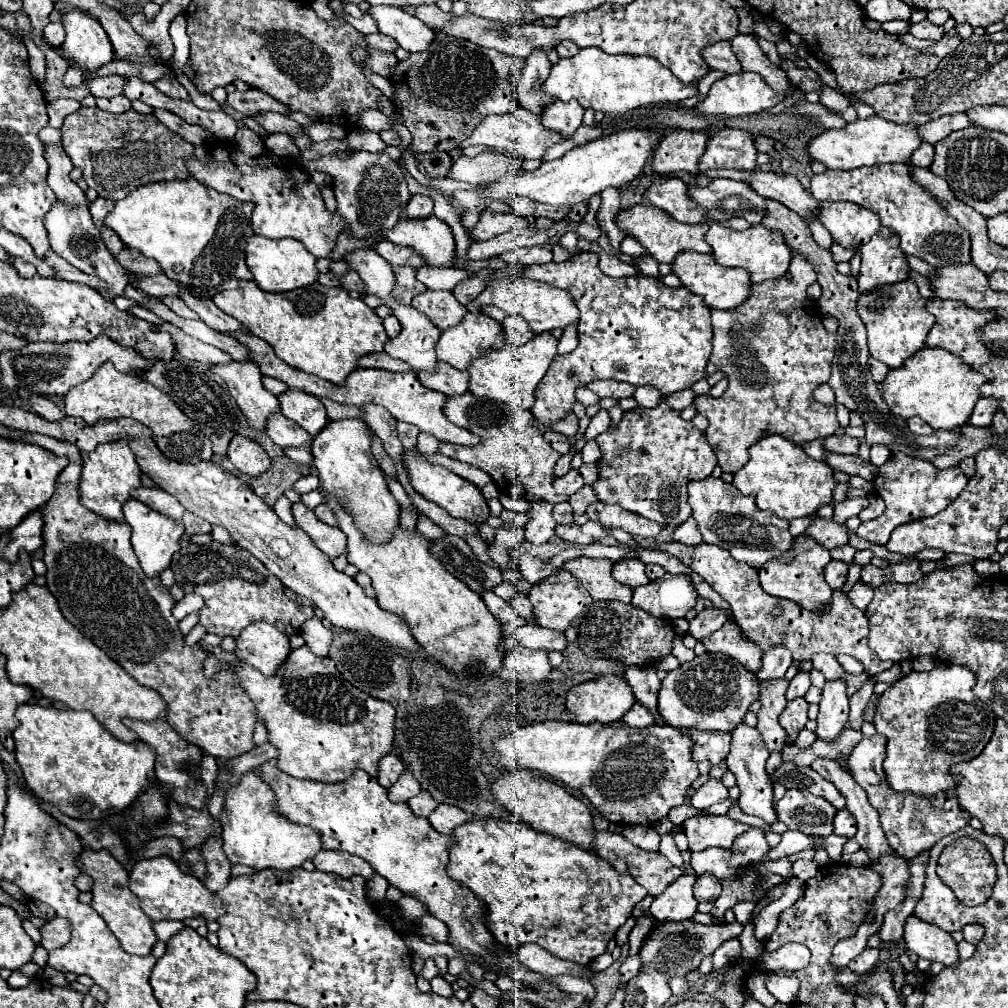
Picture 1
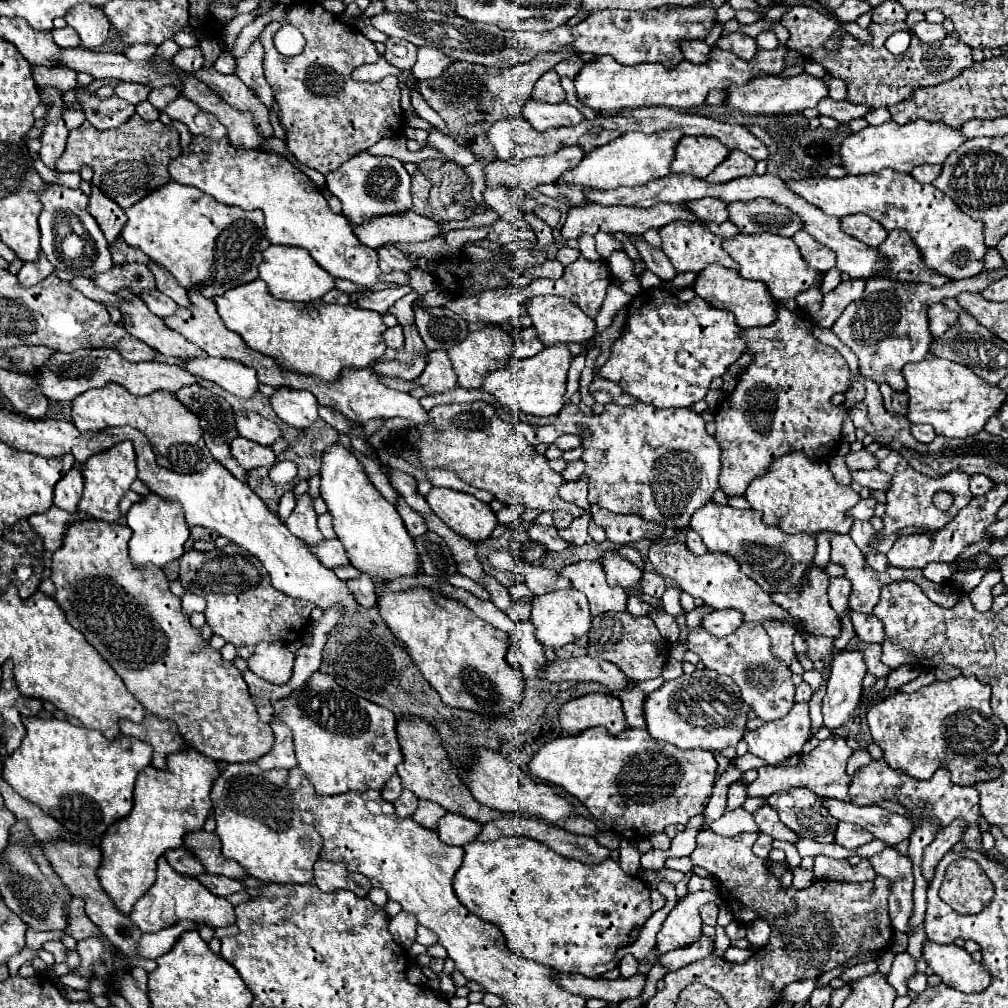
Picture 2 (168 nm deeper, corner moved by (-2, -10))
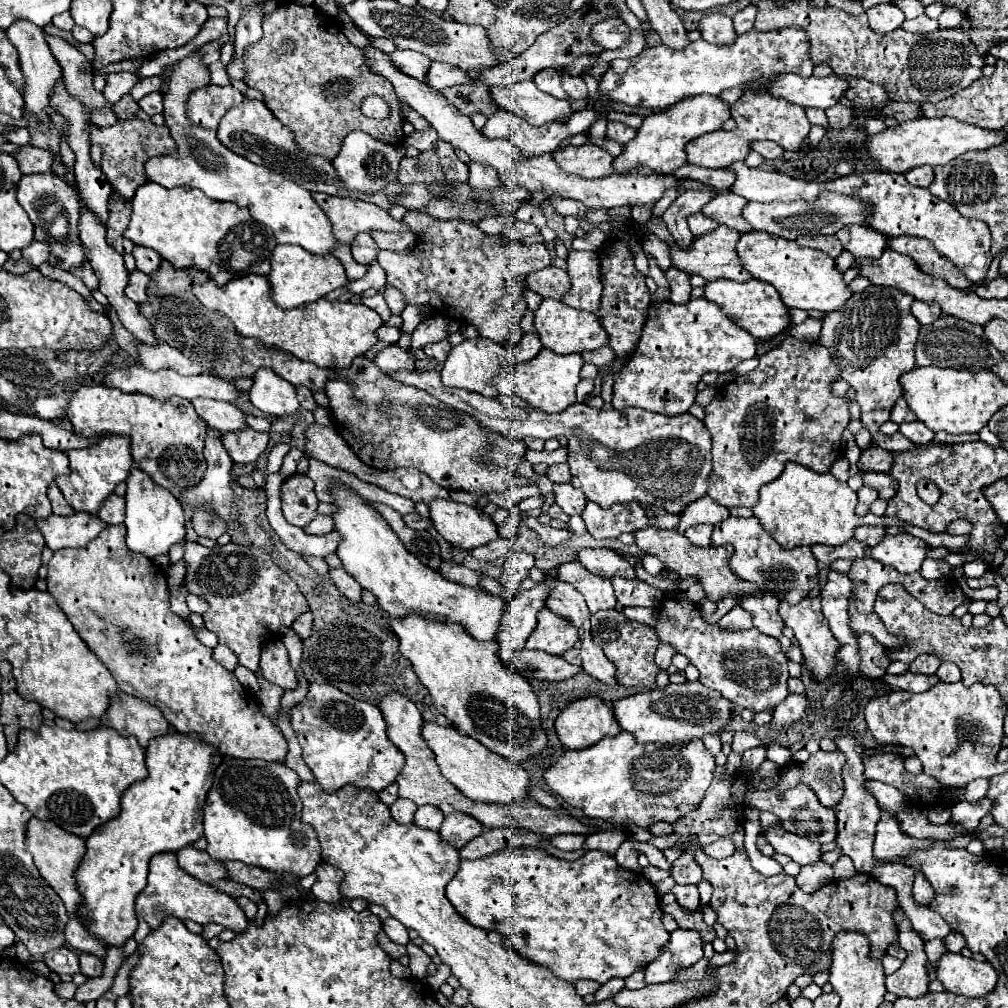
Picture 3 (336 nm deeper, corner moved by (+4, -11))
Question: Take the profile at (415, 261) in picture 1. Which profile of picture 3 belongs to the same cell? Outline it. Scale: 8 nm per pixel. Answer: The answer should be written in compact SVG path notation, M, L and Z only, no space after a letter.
M360 232L360 236L356 236L356 240L352 242L352 256L356 262L360 264L368 264L376 258L378 248L374 244L374 240L370 238L368 232Z

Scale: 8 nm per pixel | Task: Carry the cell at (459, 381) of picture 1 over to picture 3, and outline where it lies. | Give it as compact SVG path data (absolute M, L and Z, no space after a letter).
M442 340L442 342L434 342L434 344L426 344L424 352L426 352L426 356L438 360L438 364L442 366L444 360L446 360L446 356L448 356L448 352L450 352L450 348L452 346L448 344L448 340Z

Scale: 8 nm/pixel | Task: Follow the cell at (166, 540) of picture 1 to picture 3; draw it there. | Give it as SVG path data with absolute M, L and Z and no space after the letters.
M132 468L126 480L126 544L132 552L144 554L146 558L156 558L160 554L168 554L170 546L184 540L186 530L184 530L184 512L180 502L170 494L170 490L158 486L152 482L152 478L138 470Z

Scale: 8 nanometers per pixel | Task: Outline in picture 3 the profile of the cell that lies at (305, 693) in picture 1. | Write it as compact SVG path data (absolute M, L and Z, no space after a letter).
M310 684L306 698L290 710L290 722L302 746L302 758L324 792L336 792L346 784L380 792L396 782L406 764L404 754L386 736L386 722L380 710L334 686Z

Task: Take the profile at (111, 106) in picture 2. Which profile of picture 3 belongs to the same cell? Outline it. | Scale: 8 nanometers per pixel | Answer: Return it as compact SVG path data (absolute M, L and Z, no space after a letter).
M46 34L46 42L48 42L52 54L56 56L58 64L62 66L66 90L74 98L78 98L88 108L88 112L92 112L100 106L110 106L110 108L114 106L104 98L102 92L96 92L92 88L92 64L84 58L84 54L80 54L74 46L70 46L60 36Z

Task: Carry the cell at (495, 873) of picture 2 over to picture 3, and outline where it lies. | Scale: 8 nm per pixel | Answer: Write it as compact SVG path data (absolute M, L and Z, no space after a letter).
M506 848L506 850L500 850L496 854L490 854L490 856L484 856L484 858L478 858L478 860L462 860L460 862L460 868L456 872L456 876L448 882L446 886L446 898L450 900L450 904L456 908L456 912L468 920L472 926L478 926L478 928L484 928L484 930L496 930L500 932L502 936L506 936L512 946L516 948L516 952L520 956L524 956L526 960L530 962L536 962L536 964L544 964L548 966L558 978L566 980L566 982L578 982L578 980L594 980L598 984L606 984L610 978L628 978L632 976L634 972L646 968L652 960L656 960L656 956L660 956L662 948L668 944L670 940L670 934L664 930L662 926L662 910L660 910L660 900L658 900L658 892L654 890L652 882L646 880L640 872L630 872L630 870L624 870L622 866L618 866L616 858L608 852L602 852L602 850L590 850L586 852L582 858L574 860L574 862L568 862L568 860L560 860L560 858L554 858L550 856L548 852L544 852L542 848Z

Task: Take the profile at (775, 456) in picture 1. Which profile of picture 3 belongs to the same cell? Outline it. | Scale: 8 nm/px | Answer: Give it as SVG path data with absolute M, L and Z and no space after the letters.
M788 462L780 478L766 484L760 490L760 500L752 508L754 516L760 520L760 524L784 546L784 548L796 548L796 546L812 546L812 544L826 544L826 546L842 546L854 536L854 530L860 526L883 525L898 526L906 533L910 533L927 543L930 547L947 547L952 552L957 552L966 544L968 535L949 535L928 532L917 526L909 525L897 518L876 516L872 512L858 516L854 512L856 508L856 492L850 490L846 482L838 482L830 472L816 474L814 470Z

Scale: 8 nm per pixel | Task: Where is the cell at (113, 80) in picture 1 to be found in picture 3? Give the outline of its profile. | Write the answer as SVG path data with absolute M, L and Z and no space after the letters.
M152 76L152 78L142 78L132 90L130 90L130 96L138 102L140 98L144 98L146 94L150 92L156 92L156 90L162 90L164 86L164 80L160 80L160 76Z

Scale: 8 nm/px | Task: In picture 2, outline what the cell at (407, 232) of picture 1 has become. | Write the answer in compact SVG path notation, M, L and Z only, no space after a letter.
M408 211L404 215L386 215L360 227L354 225L354 233L366 247L378 249L386 243L430 241L442 235L442 229L434 219Z

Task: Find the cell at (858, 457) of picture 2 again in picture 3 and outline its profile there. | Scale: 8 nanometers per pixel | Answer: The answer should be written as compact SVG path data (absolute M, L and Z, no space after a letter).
M878 446L868 448L862 452L858 466L870 472L888 472L888 468L892 468L892 452Z

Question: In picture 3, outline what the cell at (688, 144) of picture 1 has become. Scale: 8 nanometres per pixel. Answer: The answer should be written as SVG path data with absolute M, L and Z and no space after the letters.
M748 92L730 107L731 117L736 121L736 128L730 132L716 130L712 134L704 134L686 146L688 162L702 168L726 168L732 162L746 160L752 142L758 140L774 140L788 152L798 152L804 138L810 132L810 122L804 114L804 108L798 104L788 104L788 100L780 100L770 92Z

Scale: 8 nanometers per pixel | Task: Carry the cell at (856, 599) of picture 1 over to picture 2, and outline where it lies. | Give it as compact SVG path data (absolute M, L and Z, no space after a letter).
M852 613L852 625L860 639L868 643L882 643L884 641L884 629L878 617L866 615L866 613Z

